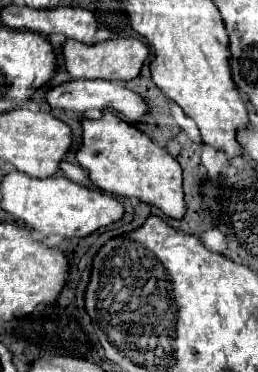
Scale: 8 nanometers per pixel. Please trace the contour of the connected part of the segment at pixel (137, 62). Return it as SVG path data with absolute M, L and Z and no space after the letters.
M66 39L62 43L62 63L70 79L134 79L144 59L148 57L148 47L140 39L108 39L100 43L76 43L72 39Z

